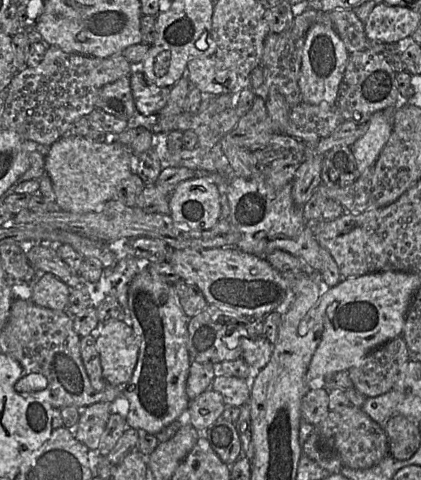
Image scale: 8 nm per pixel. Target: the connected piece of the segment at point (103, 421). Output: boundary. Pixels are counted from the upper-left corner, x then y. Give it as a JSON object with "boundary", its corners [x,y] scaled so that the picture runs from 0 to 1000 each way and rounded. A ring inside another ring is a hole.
{"boundary":[[[230,838],[190,856],[190,873],[173,894],[181,917],[228,938],[264,865],[261,840]]]}

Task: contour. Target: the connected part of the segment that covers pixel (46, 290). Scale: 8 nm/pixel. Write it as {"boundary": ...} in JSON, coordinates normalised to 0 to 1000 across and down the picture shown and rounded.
{"boundary":[[[86,567],[76,588],[74,627],[97,640],[154,648],[164,629],[166,598],[121,569]]]}

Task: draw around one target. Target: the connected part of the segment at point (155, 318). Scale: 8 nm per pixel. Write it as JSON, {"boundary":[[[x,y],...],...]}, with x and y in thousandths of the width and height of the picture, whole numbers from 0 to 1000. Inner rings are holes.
{"boundary":[[[349,560],[328,569],[304,598],[304,648],[311,683],[325,704],[330,733],[325,756],[309,794],[292,802],[297,829],[306,835],[306,858],[299,873],[304,892],[342,896],[371,906],[409,879],[437,873],[451,831],[442,819],[442,794],[451,767],[451,744],[444,727],[449,665],[418,617],[409,592],[385,585]]]}

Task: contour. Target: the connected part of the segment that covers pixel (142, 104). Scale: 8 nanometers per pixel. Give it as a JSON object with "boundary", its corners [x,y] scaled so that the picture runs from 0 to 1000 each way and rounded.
{"boundary":[[[330,144],[311,150],[309,181],[323,227],[335,240],[378,233],[397,215],[406,185],[373,179]]]}

